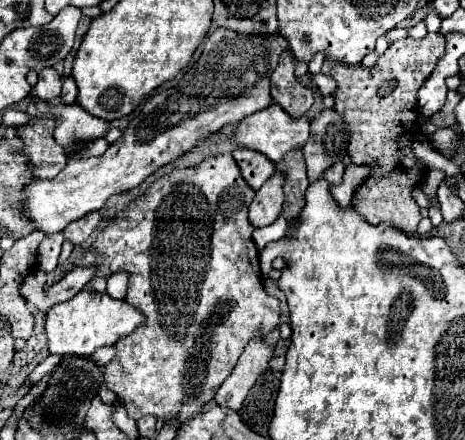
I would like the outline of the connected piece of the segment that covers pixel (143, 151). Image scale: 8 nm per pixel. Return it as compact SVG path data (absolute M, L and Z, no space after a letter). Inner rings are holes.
M215 29L203 47L199 61L171 89L163 89L131 119L125 135L99 157L69 157L67 167L53 179L33 179L23 189L23 205L33 231L53 235L71 221L99 211L105 201L121 191L139 187L153 171L173 163L201 139L241 121L243 117L271 105L269 75L277 67L279 53L287 47L283 35L243 35Z

